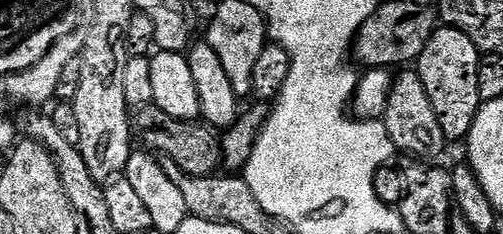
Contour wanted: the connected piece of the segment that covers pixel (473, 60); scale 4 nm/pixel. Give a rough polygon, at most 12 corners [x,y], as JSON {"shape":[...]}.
{"shape":[[439,25],[417,60],[448,141],[479,112],[479,48]]}

